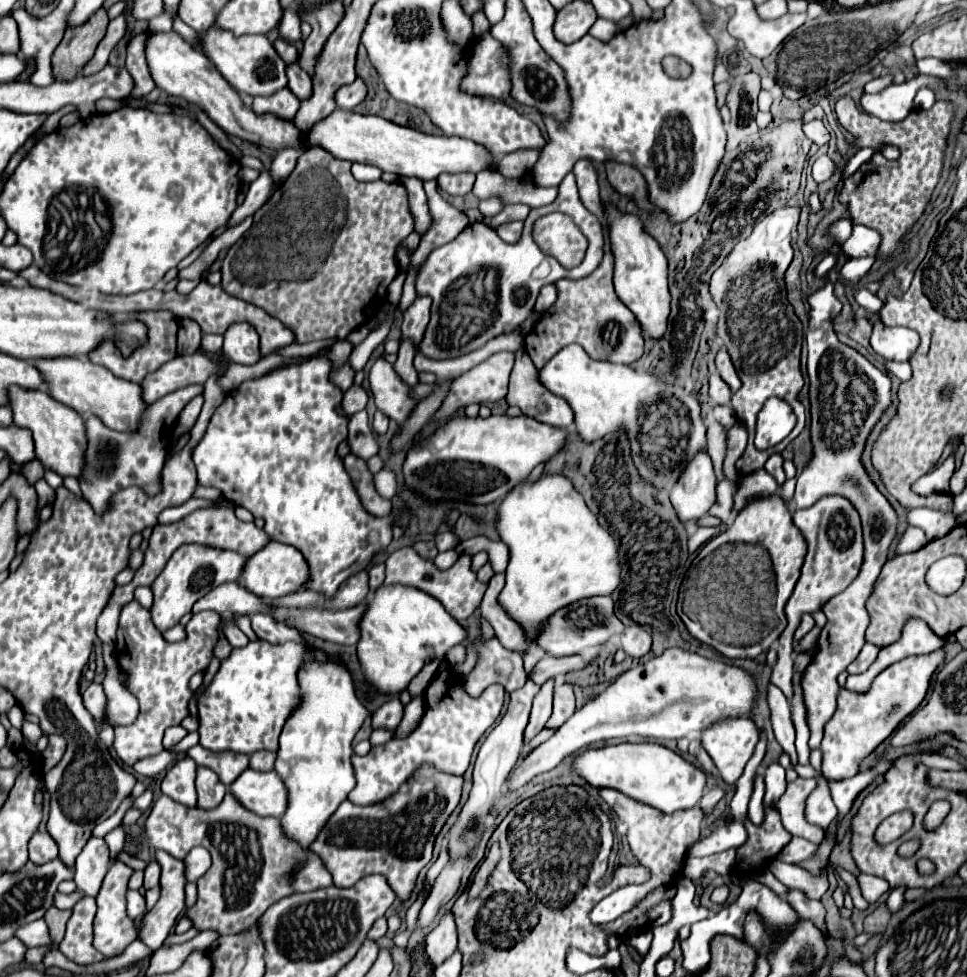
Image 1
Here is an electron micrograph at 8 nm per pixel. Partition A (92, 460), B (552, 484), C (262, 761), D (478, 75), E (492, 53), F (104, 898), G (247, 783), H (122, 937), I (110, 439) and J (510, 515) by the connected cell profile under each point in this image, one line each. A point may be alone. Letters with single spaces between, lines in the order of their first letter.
A I
B J
C
D E
F H
G

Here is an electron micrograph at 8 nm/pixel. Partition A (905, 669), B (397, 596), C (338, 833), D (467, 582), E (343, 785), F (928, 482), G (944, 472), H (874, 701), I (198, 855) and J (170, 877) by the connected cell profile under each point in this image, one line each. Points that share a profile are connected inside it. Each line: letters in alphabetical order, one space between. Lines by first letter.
A H
B
C
D
E
F G
I
J

